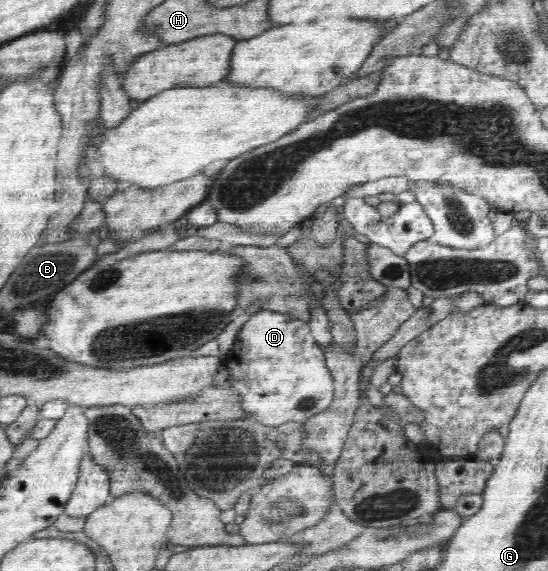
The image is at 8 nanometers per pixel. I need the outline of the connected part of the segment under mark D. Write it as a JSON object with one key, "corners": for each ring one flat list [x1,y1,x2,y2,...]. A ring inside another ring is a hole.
{"corners":[[270,310,258,311,242,325,234,346,219,366,212,387,233,388,240,396,240,407,260,424,269,427,287,422,306,422,324,412,335,398,334,378,326,367,322,348,311,334,309,321]]}

